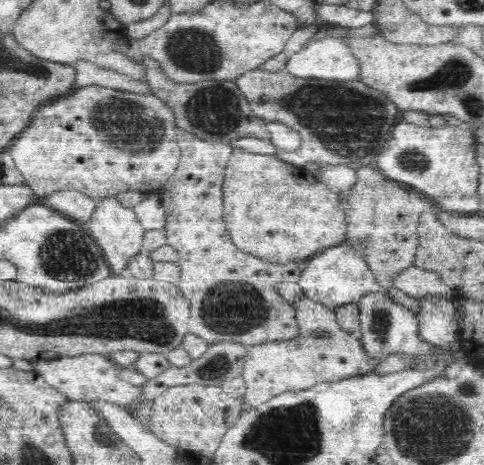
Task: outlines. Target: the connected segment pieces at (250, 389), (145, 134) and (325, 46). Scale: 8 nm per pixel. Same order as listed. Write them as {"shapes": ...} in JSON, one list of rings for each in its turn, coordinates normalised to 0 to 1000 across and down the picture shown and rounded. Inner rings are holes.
{"shapes":[[[[626,628],[605,656],[618,705],[607,731],[545,735],[510,755],[506,787],[498,800],[506,817],[498,858],[525,877],[587,843],[622,841],[645,834],[653,824],[758,806],[795,772],[760,763],[742,723],[725,720],[698,697],[690,665],[649,649]]],[[[196,183],[159,191],[145,204],[122,209],[112,217],[85,226],[79,237],[70,241],[64,267],[52,277],[52,284],[45,284],[27,303],[17,323],[23,329],[23,338],[29,342],[33,361],[37,361],[52,385],[50,394],[70,411],[74,424],[85,428],[107,419],[110,413],[124,413],[124,409],[153,409],[169,413],[169,417],[202,434],[209,428],[242,419],[246,413],[281,409],[302,417],[318,406],[333,409],[341,400],[345,387],[360,374],[360,368],[368,361],[368,348],[372,348],[374,316],[364,286],[366,277],[357,239],[320,204],[277,202],[273,198]]],[[[671,80],[649,86],[632,99],[597,118],[597,129],[589,142],[591,155],[612,168],[649,168],[661,172],[740,172],[744,174],[744,135],[736,131],[727,116],[727,105],[717,97],[713,80]]]]}

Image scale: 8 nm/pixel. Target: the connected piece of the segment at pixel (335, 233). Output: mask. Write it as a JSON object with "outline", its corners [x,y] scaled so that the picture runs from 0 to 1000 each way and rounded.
{"outline":[[[498,318],[481,320],[465,366],[461,422],[463,473],[483,525],[504,542],[517,542],[566,568],[589,570],[599,561],[636,559],[661,540],[713,516],[717,482],[698,419],[628,359],[589,351],[566,333],[521,331]]]}

